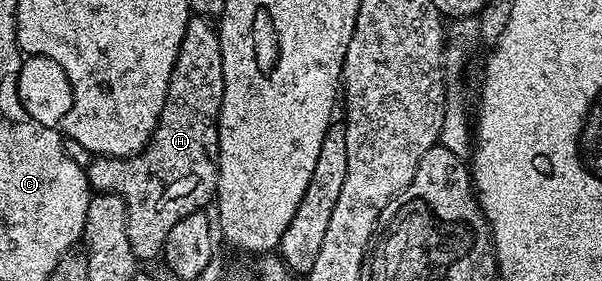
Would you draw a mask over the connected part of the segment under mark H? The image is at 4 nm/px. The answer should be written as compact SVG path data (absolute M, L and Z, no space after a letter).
M200 16L190 17L187 24L187 32L183 36L183 44L179 48L179 56L175 60L175 68L171 72L171 84L167 92L167 100L163 104L163 112L157 121L155 132L151 136L151 140L143 149L137 153L127 156L126 158L102 158L94 157L93 161L88 163L87 173L89 175L89 184L94 191L108 192L117 194L123 200L123 204L127 208L127 238L131 240L131 250L135 252L135 256L142 263L149 262L152 258L160 259L165 249L165 241L167 235L171 233L171 228L175 228L175 224L179 224L179 220L183 220L183 216L191 216L197 210L205 210L206 207L214 201L217 193L217 153L219 152L219 132L217 131L217 117L221 111L221 101L223 100L223 88L225 81L223 80L223 60L221 59L221 36L218 27L214 25L210 19Z

